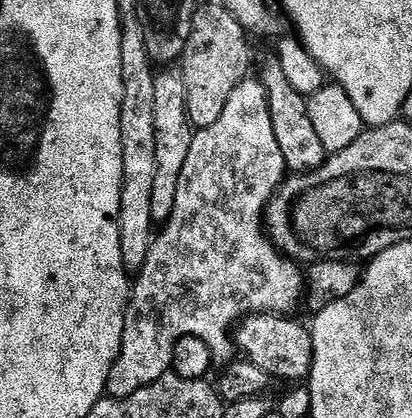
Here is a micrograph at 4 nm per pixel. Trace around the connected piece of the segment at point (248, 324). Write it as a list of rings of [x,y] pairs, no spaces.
[[[269,314],[266,316],[249,316],[240,321],[234,332],[234,344],[240,348],[243,355],[254,366],[266,370],[277,381],[304,382],[311,374],[311,364],[314,362],[314,342],[312,333],[307,327],[300,325],[284,314]]]

